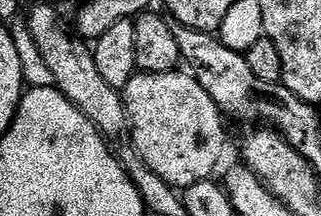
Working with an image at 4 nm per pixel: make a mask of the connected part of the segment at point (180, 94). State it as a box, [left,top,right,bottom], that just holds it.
[121,70,227,190]

